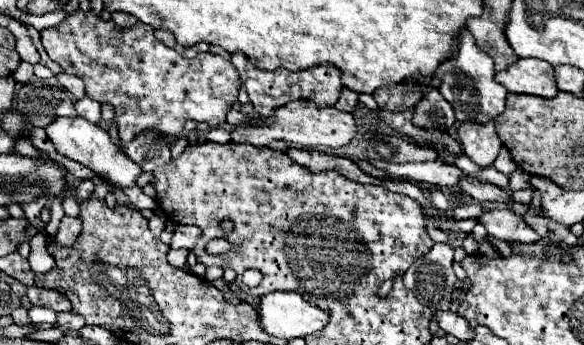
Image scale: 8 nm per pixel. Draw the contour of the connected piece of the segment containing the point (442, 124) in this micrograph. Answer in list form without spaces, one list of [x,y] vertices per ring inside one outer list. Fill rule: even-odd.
[[[438,90],[424,92],[422,100],[414,106],[414,126],[416,128],[440,128],[448,130],[454,126],[456,116],[452,106],[442,98]]]

